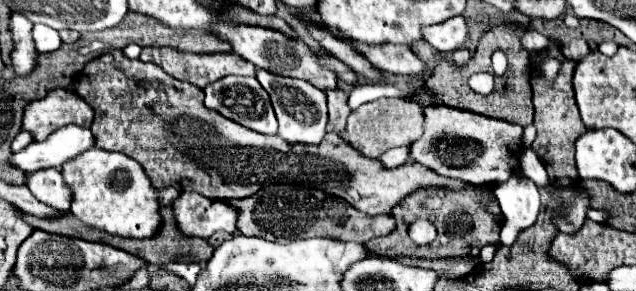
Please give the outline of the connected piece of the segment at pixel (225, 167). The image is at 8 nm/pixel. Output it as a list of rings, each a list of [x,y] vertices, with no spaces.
[[[115,50],[115,54],[105,52],[103,56],[87,62],[81,76],[87,76],[89,80],[77,80],[73,84],[73,90],[95,110],[95,120],[91,124],[95,146],[105,150],[117,150],[137,160],[151,178],[155,190],[175,186],[179,192],[195,190],[207,198],[245,198],[253,192],[259,192],[267,184],[303,184],[323,190],[325,194],[339,196],[355,210],[375,216],[391,214],[391,208],[395,208],[395,204],[403,202],[407,196],[421,188],[443,188],[451,192],[473,192],[479,208],[495,216],[497,224],[503,222],[503,212],[499,208],[499,202],[495,200],[495,192],[491,186],[477,186],[463,180],[439,176],[431,172],[431,168],[423,168],[423,164],[415,162],[401,164],[399,168],[383,168],[379,160],[371,160],[355,152],[355,148],[351,148],[351,144],[347,144],[337,132],[325,134],[319,146],[289,144],[281,136],[265,136],[253,132],[235,124],[233,120],[227,120],[225,116],[219,116],[219,112],[211,112],[209,108],[205,108],[203,90],[199,86],[181,82],[151,62],[131,60],[121,50]]]

